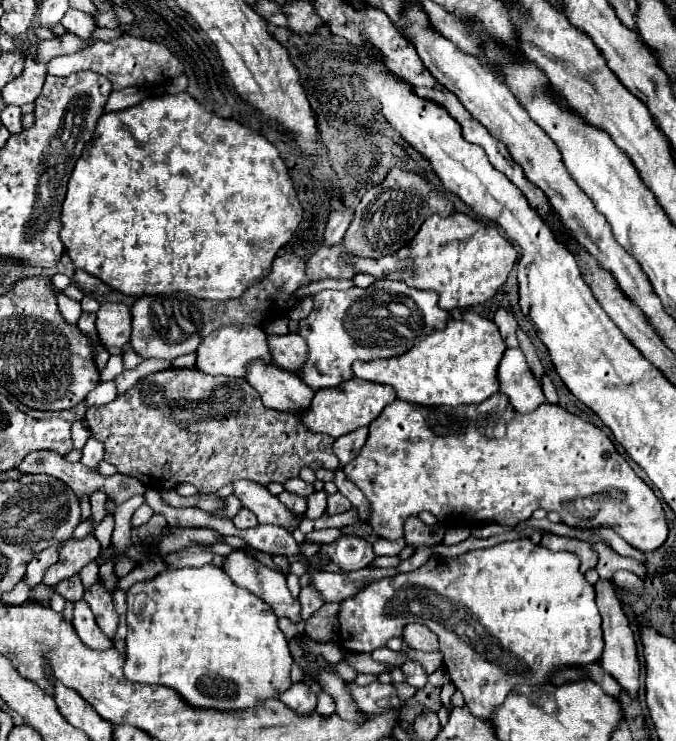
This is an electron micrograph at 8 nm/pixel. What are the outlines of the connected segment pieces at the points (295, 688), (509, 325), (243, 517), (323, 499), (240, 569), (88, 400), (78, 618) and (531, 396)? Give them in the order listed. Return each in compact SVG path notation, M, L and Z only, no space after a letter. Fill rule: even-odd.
M293 683L285 693L279 695L279 699L293 711L305 715L305 713L313 713L315 711L315 695L311 693L309 685L305 683Z
M499 309L495 313L493 321L495 321L495 325L501 331L505 347L519 347L519 341L517 341L517 321L513 319L513 315L507 313L505 309Z
M241 507L239 513L233 517L233 523L235 523L237 529L249 529L249 527L255 527L257 525L257 517L249 509Z
M317 491L317 493L307 497L305 517L307 519L319 519L325 515L325 507L327 507L327 495L325 495L325 491Z
M243 549L229 553L225 557L223 569L239 587L253 591L257 597L269 603L279 617L289 617L295 623L301 621L299 601L291 597L283 573L277 573L259 563L251 555L243 553Z
M113 381L107 383L99 383L87 397L85 397L85 407L101 407L109 401L113 401L117 397L117 387Z
M81 599L75 603L75 611L73 611L73 627L79 635L79 639L83 641L83 645L87 645L89 649L97 649L97 651L105 651L109 647L113 647L113 641L107 639L101 629L95 623L95 617L89 609L89 605Z
M507 349L499 363L499 391L509 397L509 403L519 413L529 413L541 403L545 403L545 395L541 391L539 381L527 367L525 355L521 349Z

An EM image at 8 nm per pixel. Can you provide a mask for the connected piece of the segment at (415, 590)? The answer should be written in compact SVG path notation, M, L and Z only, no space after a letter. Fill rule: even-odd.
M531 539L505 541L459 557L433 555L411 573L399 573L369 583L361 593L341 603L341 645L347 651L371 653L385 647L389 639L401 637L407 623L425 623L439 637L439 651L443 653L443 663L453 685L463 693L469 711L481 719L485 719L515 685L549 683L549 673L559 665L585 665L597 661L603 651L595 587L579 573L577 555L567 551L553 553L531 543ZM443 611L451 613L449 619L441 619ZM467 615L471 615L469 621L465 621Z

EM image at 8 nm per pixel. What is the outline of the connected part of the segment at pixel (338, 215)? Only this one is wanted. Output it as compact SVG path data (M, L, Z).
M339 209L339 211L333 211L327 219L327 225L325 225L325 233L323 233L323 245L325 247L335 247L337 243L341 243L349 223L353 219L353 209Z

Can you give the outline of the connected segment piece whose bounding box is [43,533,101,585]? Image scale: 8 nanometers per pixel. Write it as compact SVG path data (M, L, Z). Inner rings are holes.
M93 533L87 535L85 539L65 541L65 547L61 547L59 551L59 561L53 567L49 567L43 583L57 585L59 581L77 575L87 563L91 563L99 555L99 551L101 551L101 545Z

